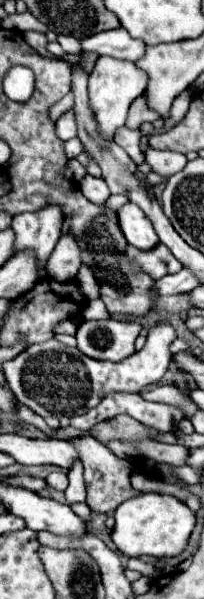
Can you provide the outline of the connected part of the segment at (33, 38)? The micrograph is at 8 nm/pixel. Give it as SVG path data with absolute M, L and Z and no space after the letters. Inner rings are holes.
M26 31L24 33L24 39L30 43L30 47L34 49L34 51L38 51L42 57L46 57L46 59L56 59L56 55L52 55L48 49L46 49L46 45L48 45L48 39L46 39L46 35L42 35L42 33L38 33L38 31Z

